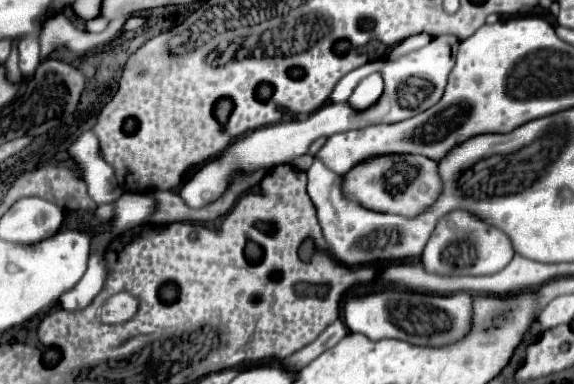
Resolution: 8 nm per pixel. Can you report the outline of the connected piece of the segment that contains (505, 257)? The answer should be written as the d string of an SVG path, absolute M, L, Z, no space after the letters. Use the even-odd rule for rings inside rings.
M452 211L450 215L444 215L438 221L434 235L430 235L422 253L426 271L438 275L498 273L502 267L506 267L506 263L510 263L512 257L514 249L510 237L504 231L498 231L496 227L488 227L488 223L482 223L476 215L470 215L468 211Z

